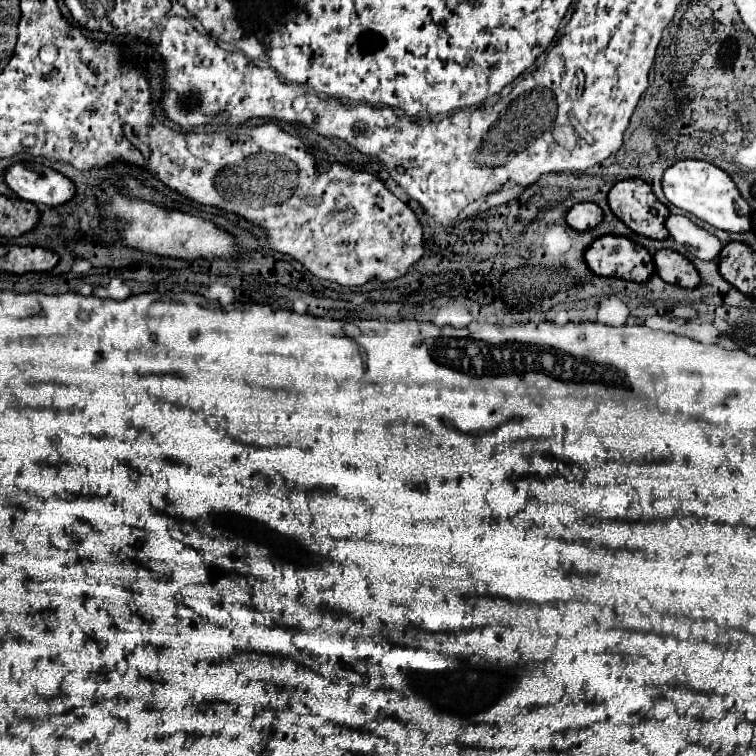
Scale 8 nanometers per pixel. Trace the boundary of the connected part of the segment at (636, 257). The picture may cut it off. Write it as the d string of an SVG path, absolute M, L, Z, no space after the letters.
M601 236L585 250L585 264L597 276L615 276L631 282L647 282L653 274L651 254L623 236Z

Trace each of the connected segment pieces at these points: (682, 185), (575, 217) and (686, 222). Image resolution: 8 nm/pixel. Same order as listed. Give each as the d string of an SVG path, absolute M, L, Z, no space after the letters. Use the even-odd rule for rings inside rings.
M679 160L677 164L665 170L661 184L667 200L673 206L697 216L699 220L705 220L715 228L731 232L747 232L751 226L751 208L741 198L731 176L705 160Z
M579 202L579 204L575 204L575 206L569 208L565 220L567 220L567 224L569 224L573 230L583 232L583 230L595 228L595 226L603 220L603 212L601 212L601 208L599 208L597 204L593 204L593 202Z
M671 214L665 222L669 236L685 246L693 256L701 258L701 260L713 260L719 256L723 242L719 242L719 238L715 238L713 234L709 234L707 230L703 230L701 226L697 226L691 218L687 216L675 216Z

